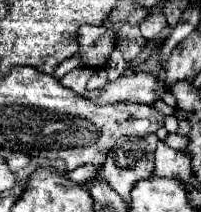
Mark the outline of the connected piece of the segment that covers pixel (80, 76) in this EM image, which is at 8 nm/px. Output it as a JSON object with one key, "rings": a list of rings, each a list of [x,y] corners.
{"rings":[[[79,67],[79,69],[73,69],[73,71],[69,71],[67,75],[63,75],[61,77],[61,83],[65,85],[65,87],[73,87],[73,91],[75,93],[85,93],[85,85],[87,85],[87,81],[91,79],[91,75],[95,73],[95,69],[93,67]]]}

